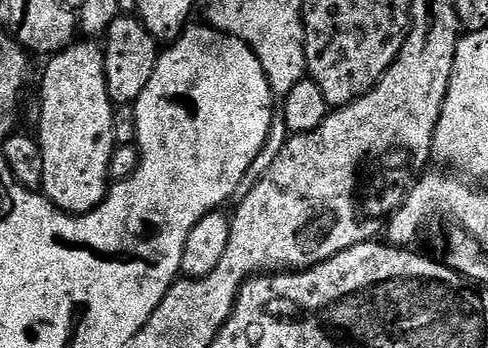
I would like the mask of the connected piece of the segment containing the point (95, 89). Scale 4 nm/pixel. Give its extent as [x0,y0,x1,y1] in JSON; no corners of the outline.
[39,42,115,214]

